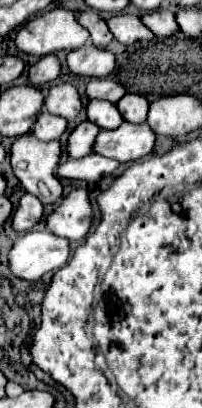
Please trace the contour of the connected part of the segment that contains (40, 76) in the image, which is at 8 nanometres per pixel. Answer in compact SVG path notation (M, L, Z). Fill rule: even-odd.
M49 54L29 68L29 78L33 86L41 86L41 84L53 82L59 76L59 72L61 72L59 58L55 54Z

